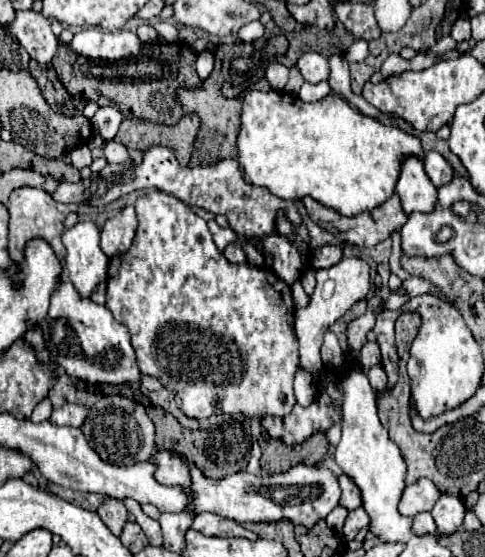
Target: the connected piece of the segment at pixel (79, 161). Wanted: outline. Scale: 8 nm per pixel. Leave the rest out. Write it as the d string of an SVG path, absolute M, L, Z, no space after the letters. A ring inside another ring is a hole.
M82 143L80 147L74 147L70 151L70 157L72 157L72 165L80 171L82 167L88 167L92 163L92 155L90 155L90 149Z

